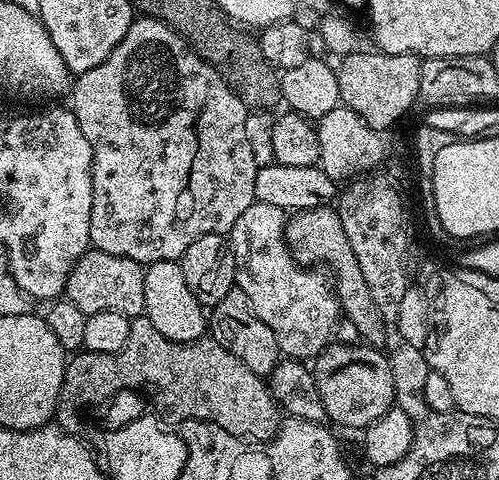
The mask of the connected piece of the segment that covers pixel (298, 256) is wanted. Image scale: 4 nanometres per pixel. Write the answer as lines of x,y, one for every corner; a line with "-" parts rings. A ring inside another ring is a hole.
333,208
300,209
291,212
286,219
286,246
294,260
303,267
322,267
331,265
338,272
336,292
341,312
354,324
365,344
382,347
386,344
388,322
380,315
372,294
368,292
368,283
364,283
364,275
360,272
360,263
356,263
356,255
348,243
348,235
344,235
344,227
340,223
337,212

